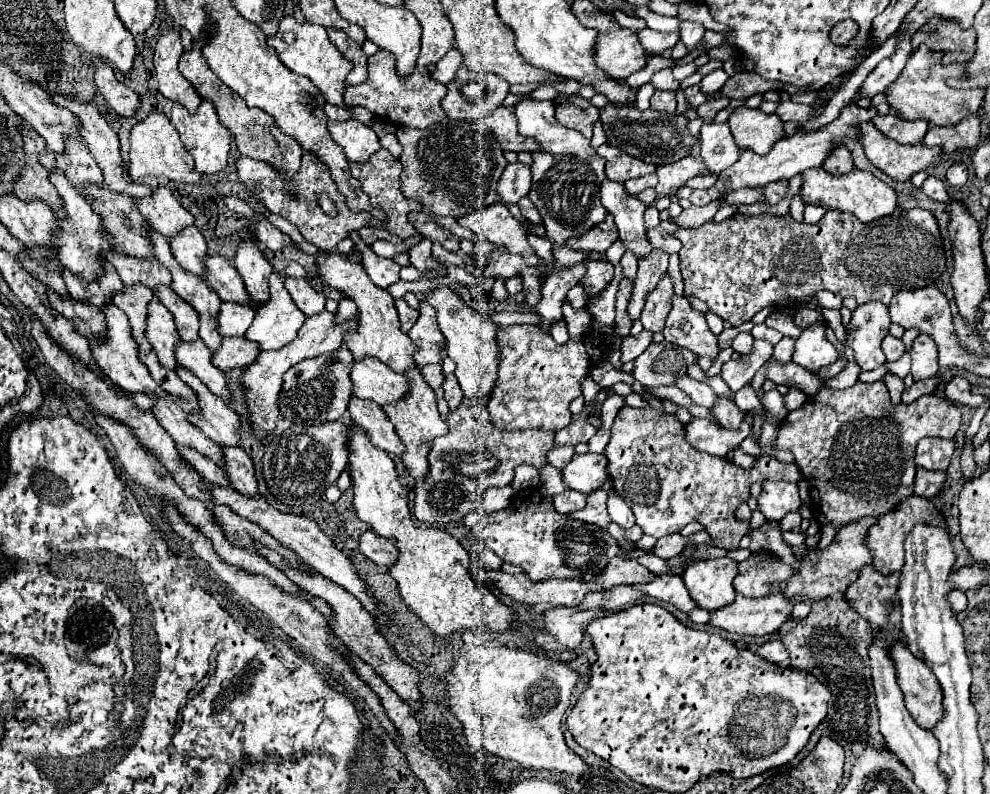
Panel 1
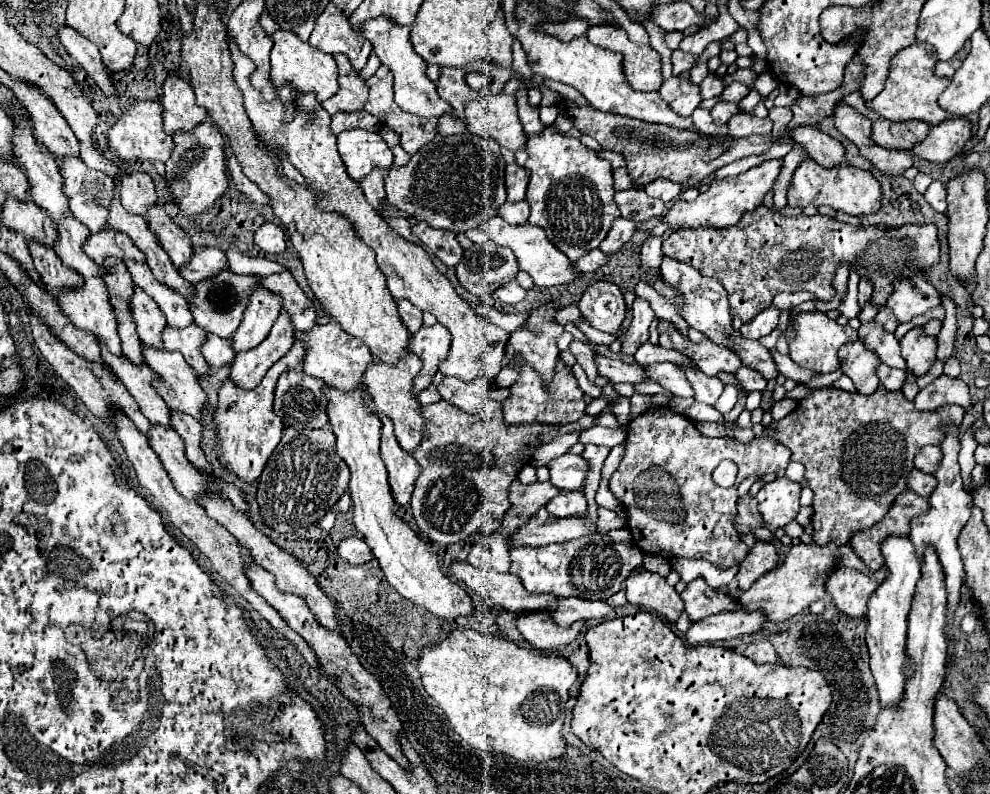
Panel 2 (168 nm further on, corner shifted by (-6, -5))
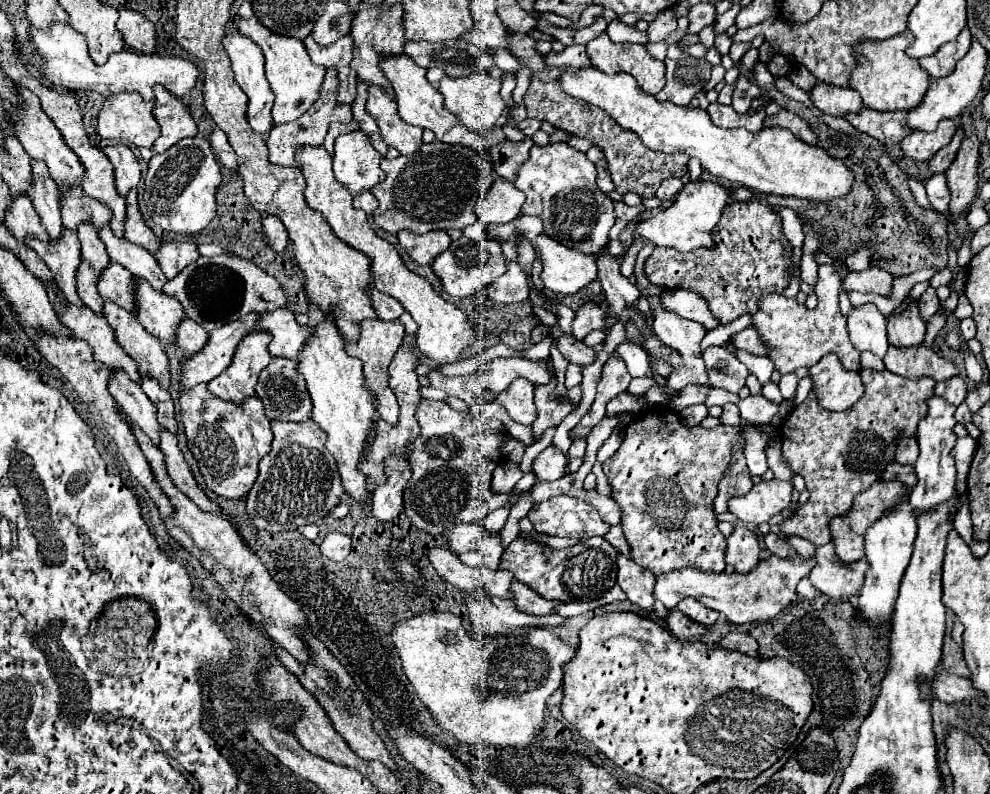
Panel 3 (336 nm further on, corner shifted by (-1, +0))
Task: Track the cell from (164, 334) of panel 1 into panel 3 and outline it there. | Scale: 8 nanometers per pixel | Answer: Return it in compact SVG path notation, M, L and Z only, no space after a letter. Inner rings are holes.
M111 263L99 279L99 295L103 299L111 299L119 307L127 307L127 311L133 311L135 315L135 291L131 291L131 279L135 279L131 271Z

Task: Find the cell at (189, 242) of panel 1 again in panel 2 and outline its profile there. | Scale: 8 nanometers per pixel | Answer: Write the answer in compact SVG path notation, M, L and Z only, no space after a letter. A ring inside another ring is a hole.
M150 208L144 214L144 220L148 224L148 228L154 232L158 244L166 250L166 254L170 256L170 262L174 266L186 264L188 256L192 256L192 244L190 244L190 236L176 226L160 208Z

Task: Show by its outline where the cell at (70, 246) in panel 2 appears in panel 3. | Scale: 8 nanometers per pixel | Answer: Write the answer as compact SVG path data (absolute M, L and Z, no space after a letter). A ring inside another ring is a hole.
M31 161L33 167L33 189L29 191L29 197L33 201L35 211L39 211L39 217L43 221L43 227L47 229L49 237L55 241L59 239L63 231L61 223L61 191L55 187L55 181L49 175L49 169L43 161Z

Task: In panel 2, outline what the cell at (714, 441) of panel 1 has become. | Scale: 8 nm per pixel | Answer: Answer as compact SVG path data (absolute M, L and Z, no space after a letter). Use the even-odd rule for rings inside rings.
M878 386L874 396L860 396L837 388L814 390L812 394L804 396L786 418L772 422L768 428L774 432L776 440L790 448L792 460L804 464L806 468L804 476L814 492L812 540L816 544L834 542L842 546L848 544L852 532L868 528L884 518L892 506L892 500L906 490L906 476L914 468L912 460L916 452L926 444L940 444L946 432L940 428L940 424L946 420L960 424L962 416L964 412L942 412L942 408L932 412L916 412L914 402L908 402L902 390L886 390L884 386Z

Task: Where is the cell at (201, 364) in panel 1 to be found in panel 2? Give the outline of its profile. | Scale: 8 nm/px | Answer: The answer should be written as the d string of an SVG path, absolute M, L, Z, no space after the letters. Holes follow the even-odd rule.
M190 324L180 330L166 326L162 330L162 346L166 350L178 350L184 356L184 360L192 366L192 370L198 376L202 376L208 372L208 364L200 356L200 344L204 342L204 336L206 336L206 332L196 328L196 324Z

